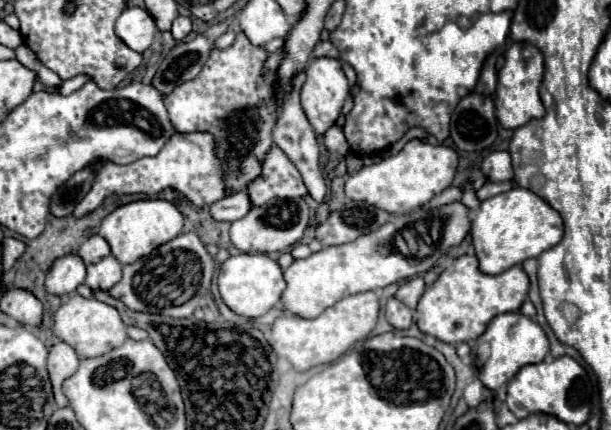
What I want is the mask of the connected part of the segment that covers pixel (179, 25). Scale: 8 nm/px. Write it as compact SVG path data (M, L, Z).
M178 16L178 18L174 20L174 24L172 24L172 36L174 36L176 42L184 40L184 38L190 34L190 30L192 30L192 22L190 22L190 18Z

